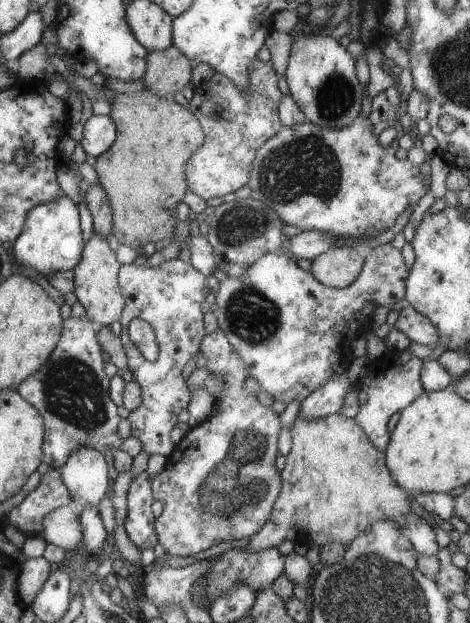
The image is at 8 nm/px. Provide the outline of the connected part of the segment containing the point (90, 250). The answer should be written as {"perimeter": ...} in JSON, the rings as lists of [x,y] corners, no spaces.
{"perimeter":[[[92,231],[89,239],[82,247],[82,254],[79,263],[72,273],[73,292],[85,311],[85,317],[97,327],[109,326],[113,321],[118,320],[124,306],[124,299],[118,284],[118,269],[120,263],[115,254],[109,249],[107,240],[100,238]]]}

